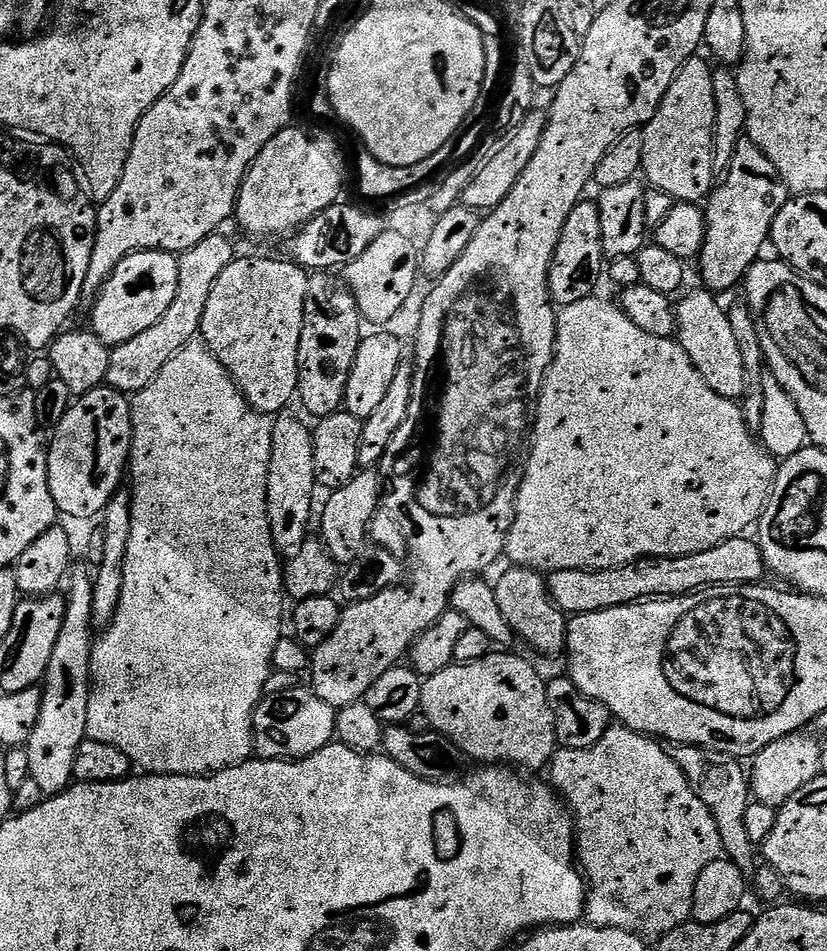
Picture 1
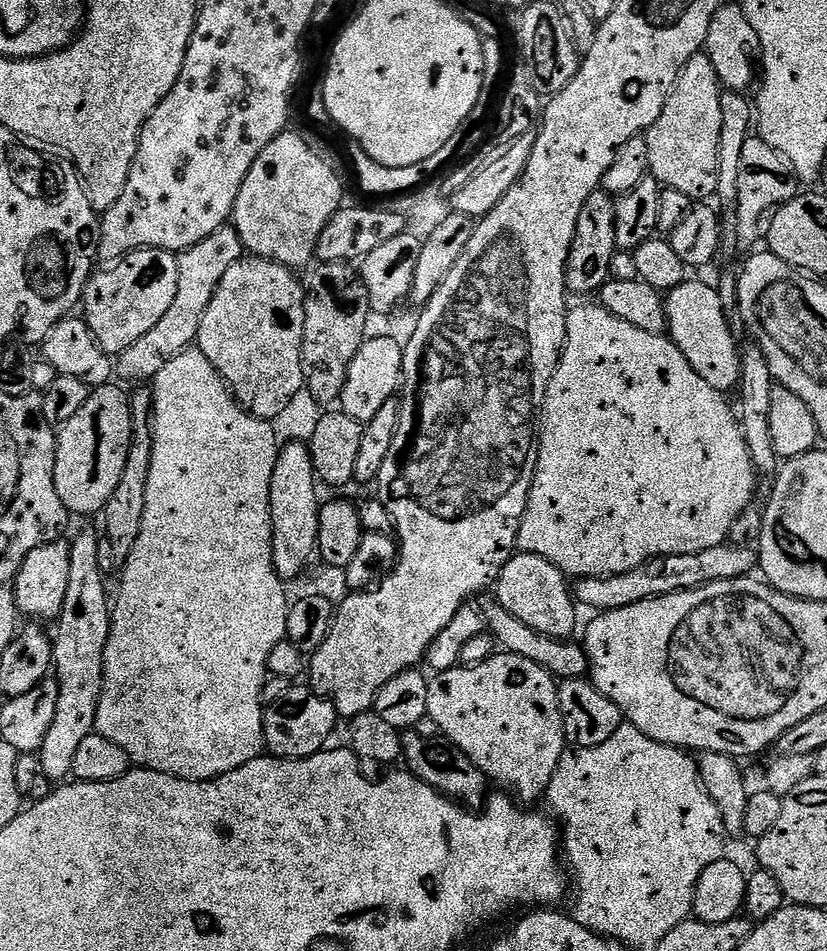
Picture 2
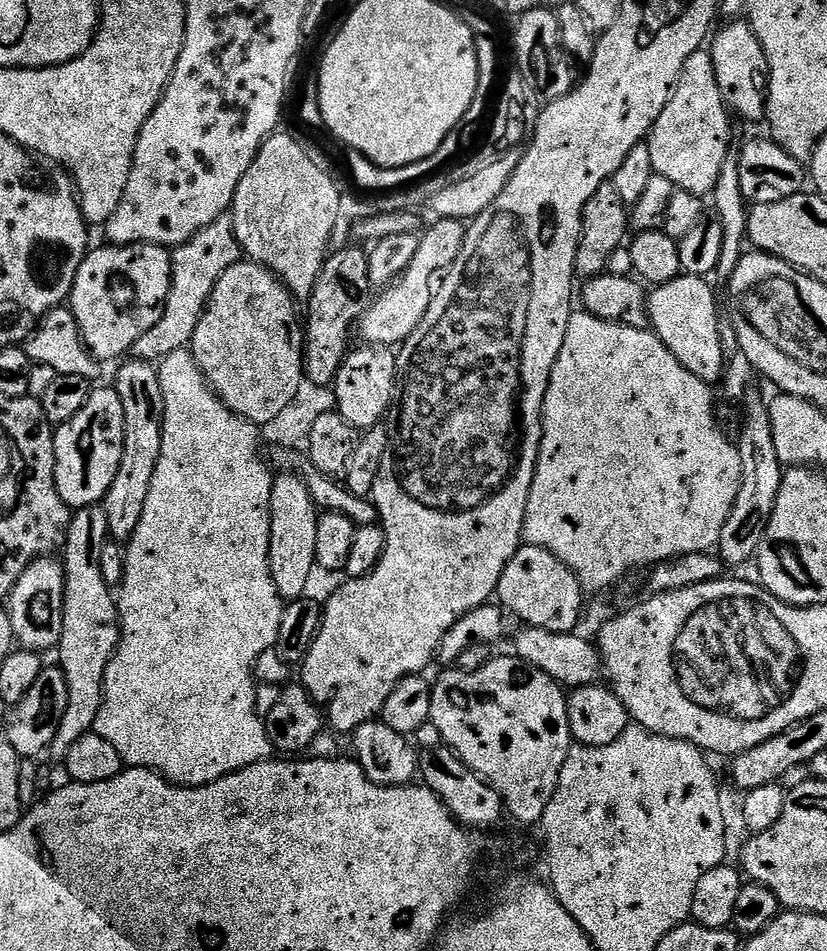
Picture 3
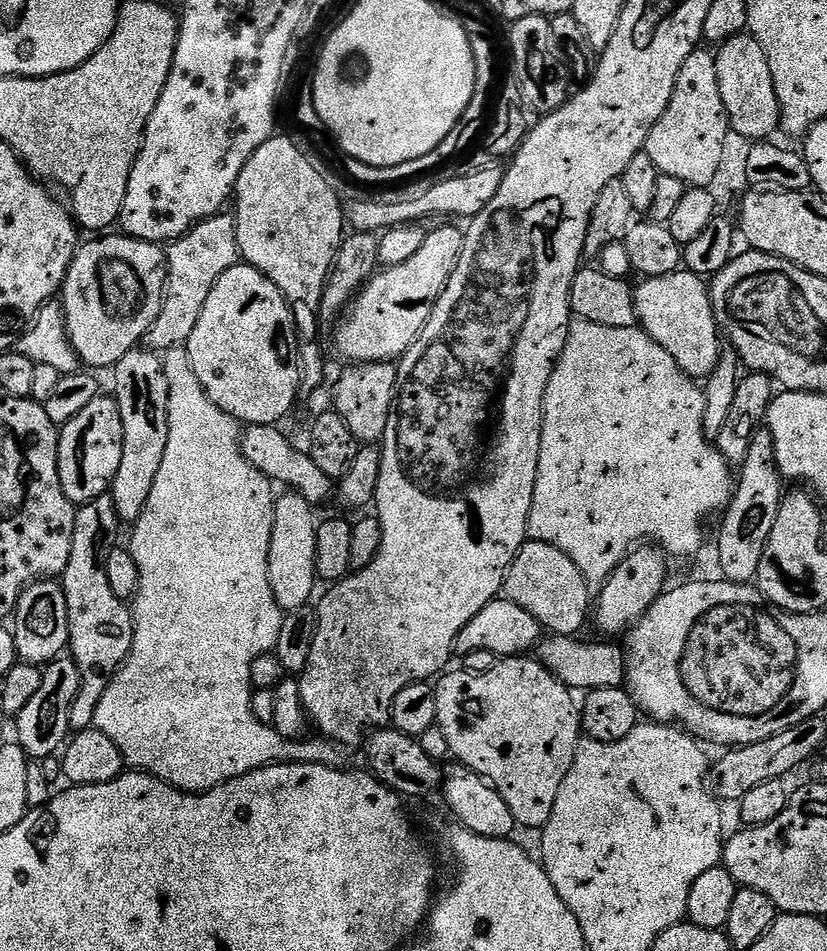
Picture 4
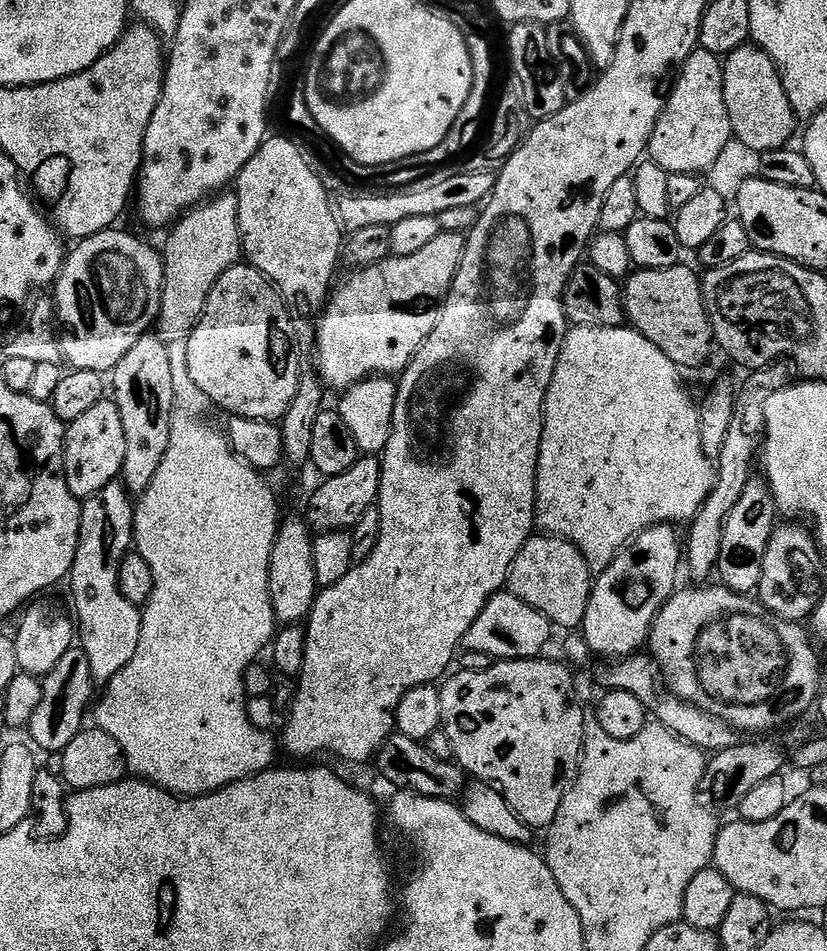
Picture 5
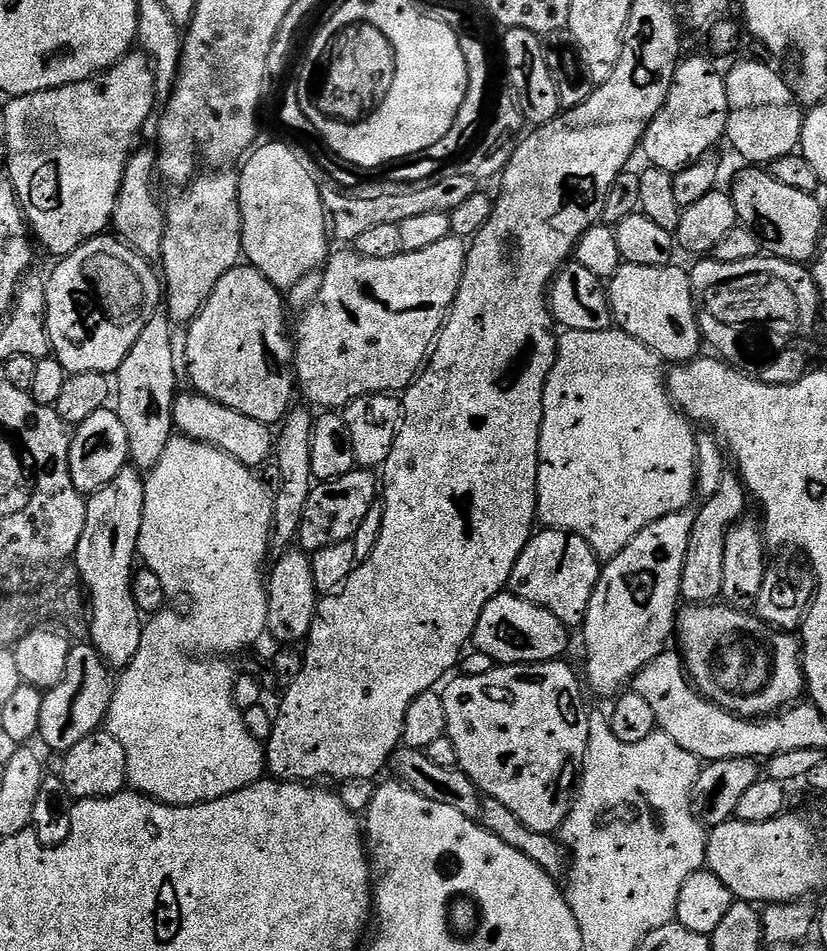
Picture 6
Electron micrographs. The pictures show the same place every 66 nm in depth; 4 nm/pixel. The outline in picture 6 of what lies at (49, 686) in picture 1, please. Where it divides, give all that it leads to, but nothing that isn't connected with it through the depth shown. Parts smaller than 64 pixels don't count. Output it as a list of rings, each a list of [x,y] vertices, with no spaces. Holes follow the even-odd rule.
[[[129,466],[123,468],[109,484],[102,486],[102,490],[87,497],[86,530],[82,530],[74,557],[90,601],[90,643],[112,670],[127,668],[134,654],[138,654],[144,633],[145,621],[132,593],[132,577],[142,530],[144,481],[140,469]]]

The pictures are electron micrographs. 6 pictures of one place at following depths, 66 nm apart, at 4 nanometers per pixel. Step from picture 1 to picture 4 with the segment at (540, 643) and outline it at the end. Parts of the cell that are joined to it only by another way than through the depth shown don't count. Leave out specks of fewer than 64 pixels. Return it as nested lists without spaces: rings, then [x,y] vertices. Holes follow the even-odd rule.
[[[528,540],[524,543],[508,568],[504,592],[507,599],[522,606],[522,610],[533,616],[541,629],[547,630],[551,635],[575,637],[580,634],[576,632],[583,630],[587,620],[589,623],[590,593],[586,578],[582,578],[582,570],[578,570],[578,566],[574,566],[574,562],[570,562],[570,558],[562,554],[562,550],[546,542]]]

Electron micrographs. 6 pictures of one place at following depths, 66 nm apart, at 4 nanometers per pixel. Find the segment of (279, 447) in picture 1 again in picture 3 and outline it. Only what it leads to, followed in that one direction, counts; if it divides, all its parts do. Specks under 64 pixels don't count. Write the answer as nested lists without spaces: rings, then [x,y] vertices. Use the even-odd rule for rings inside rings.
[[[280,474],[273,479],[270,518],[270,574],[284,601],[297,600],[309,591],[312,571],[318,568],[314,554],[314,546],[318,542],[318,507],[301,475]]]

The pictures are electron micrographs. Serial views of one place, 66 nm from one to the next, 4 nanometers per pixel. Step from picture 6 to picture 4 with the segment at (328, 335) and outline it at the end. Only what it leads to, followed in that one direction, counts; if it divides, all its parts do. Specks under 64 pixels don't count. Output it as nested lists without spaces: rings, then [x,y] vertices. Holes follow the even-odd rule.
[[[451,226],[425,235],[422,250],[418,250],[414,258],[409,258],[408,261],[393,268],[377,271],[372,279],[360,289],[350,311],[343,317],[344,325],[336,332],[336,348],[348,359],[348,362],[358,365],[399,361],[409,346],[419,338],[442,290],[446,290],[458,266],[458,258],[464,249],[464,232],[456,228],[456,226]]]

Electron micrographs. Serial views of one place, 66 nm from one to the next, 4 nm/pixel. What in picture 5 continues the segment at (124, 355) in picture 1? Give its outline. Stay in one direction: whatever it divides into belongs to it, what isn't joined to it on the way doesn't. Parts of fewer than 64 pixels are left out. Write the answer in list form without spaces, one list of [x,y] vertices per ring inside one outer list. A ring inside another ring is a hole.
[[[228,190],[183,213],[180,219],[171,225],[167,233],[168,241],[165,242],[164,248],[162,247],[164,285],[160,314],[154,325],[155,335],[165,344],[187,341],[206,310],[210,290],[214,290],[218,278],[222,278],[226,270],[241,263],[239,214],[239,195]]]

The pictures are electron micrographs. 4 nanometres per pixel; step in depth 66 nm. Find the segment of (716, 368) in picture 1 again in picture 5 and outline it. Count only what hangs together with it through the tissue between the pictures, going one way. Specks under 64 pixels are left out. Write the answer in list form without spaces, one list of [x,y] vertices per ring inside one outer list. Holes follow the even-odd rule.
[[[679,263],[666,270],[636,270],[622,284],[627,323],[646,338],[650,338],[650,342],[654,342],[654,346],[658,346],[658,350],[662,350],[662,354],[666,354],[666,358],[670,358],[681,370],[696,368],[699,364],[706,363],[712,348],[714,352],[712,323],[708,321],[708,311],[704,305],[701,277],[695,276],[690,269],[684,267],[683,263]]]

